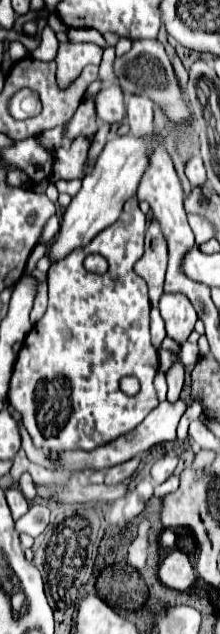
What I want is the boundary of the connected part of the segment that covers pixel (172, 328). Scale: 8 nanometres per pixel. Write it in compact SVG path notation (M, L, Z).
M165 293L159 301L161 317L165 319L167 335L177 341L179 345L187 341L187 337L193 333L193 325L197 321L197 313L189 299L181 293Z

